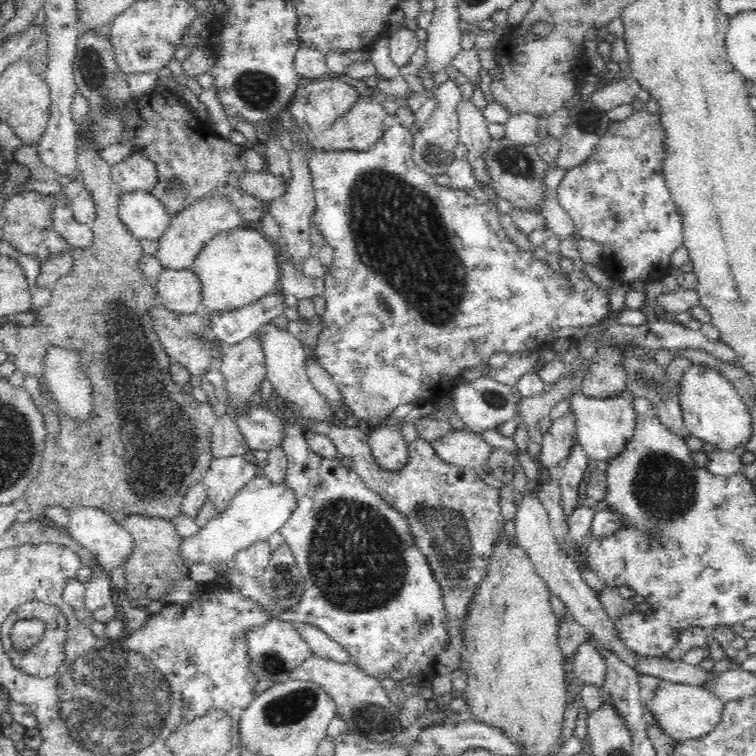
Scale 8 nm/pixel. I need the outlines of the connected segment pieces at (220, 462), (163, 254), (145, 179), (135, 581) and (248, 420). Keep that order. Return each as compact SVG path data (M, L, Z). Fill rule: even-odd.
M216 455L209 462L203 483L207 486L207 498L214 501L220 512L240 487L257 477L257 464L248 462L244 455Z
M212 191L212 194L190 204L186 209L174 214L172 225L167 234L158 241L158 259L165 269L188 270L192 268L194 260L205 248L209 241L223 233L232 233L234 230L248 227L244 212L224 191Z
M132 151L122 162L114 165L111 171L113 181L127 194L135 194L135 192L152 193L159 186L160 173L158 173L158 166L142 151Z
M142 515L124 518L121 524L132 534L134 543L136 543L136 552L130 556L130 560L123 568L128 582L126 592L129 596L144 599L146 602L166 600L166 598L170 598L174 588L178 588L184 580L191 579L191 565L188 565L188 561L182 553L185 538L180 535L178 526L167 519L146 518Z
M266 407L235 414L235 418L252 451L281 444L281 418Z

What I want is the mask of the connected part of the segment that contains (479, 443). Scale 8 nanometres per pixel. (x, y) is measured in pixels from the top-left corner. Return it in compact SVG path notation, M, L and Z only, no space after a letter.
M453 428L434 440L432 445L444 461L474 471L486 467L496 449L474 431Z

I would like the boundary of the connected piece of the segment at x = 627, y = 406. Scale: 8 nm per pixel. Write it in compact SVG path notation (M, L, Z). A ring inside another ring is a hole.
M578 392L568 398L570 408L578 415L578 445L582 452L591 460L592 464L602 464L618 458L626 450L628 442L632 440L636 432L637 418L631 405L632 400L628 400L626 393L620 398L588 398Z

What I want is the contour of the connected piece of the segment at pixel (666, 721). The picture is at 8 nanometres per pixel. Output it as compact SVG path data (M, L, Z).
M662 680L654 692L654 698L648 704L651 704L653 712L661 720L661 726L671 736L679 742L688 742L714 733L724 723L727 702L709 688Z

